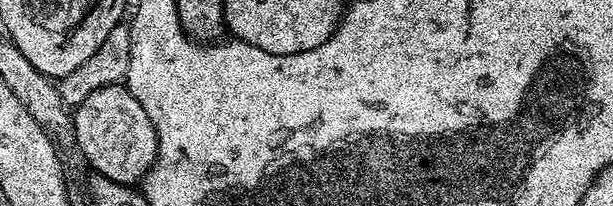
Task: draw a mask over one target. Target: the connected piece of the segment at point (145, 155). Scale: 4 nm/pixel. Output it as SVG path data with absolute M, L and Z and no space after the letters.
M123 85L97 89L97 93L85 97L85 101L81 101L81 105L74 108L73 143L74 146L79 146L80 153L87 158L94 174L104 175L115 182L128 185L142 184L159 156L157 133L153 129L153 121L149 121L149 113L141 109L141 101L137 101L137 97L133 97Z

